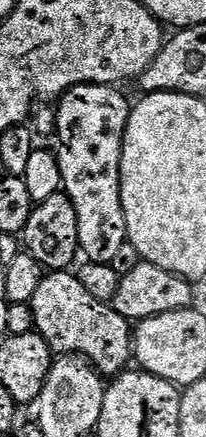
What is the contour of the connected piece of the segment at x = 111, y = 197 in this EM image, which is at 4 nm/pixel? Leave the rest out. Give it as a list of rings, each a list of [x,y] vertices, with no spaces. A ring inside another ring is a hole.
[[[85,83],[70,88],[56,103],[56,154],[62,191],[76,205],[78,250],[92,263],[110,263],[128,241],[120,197],[120,161],[132,103],[118,91],[108,83]]]

